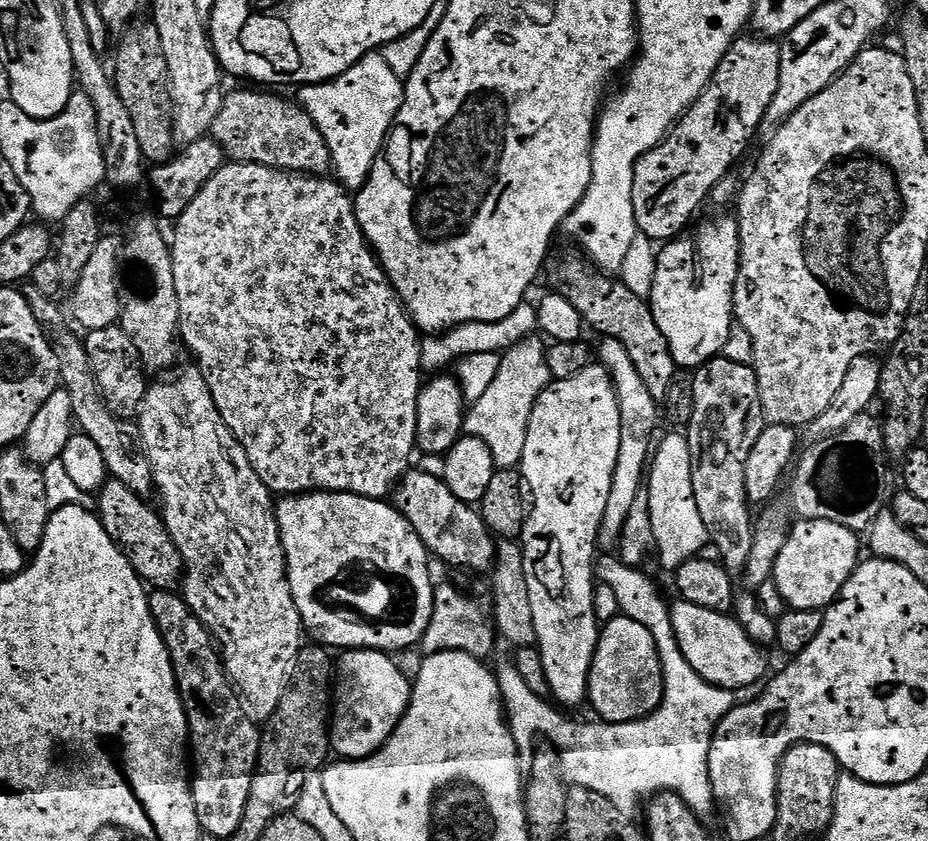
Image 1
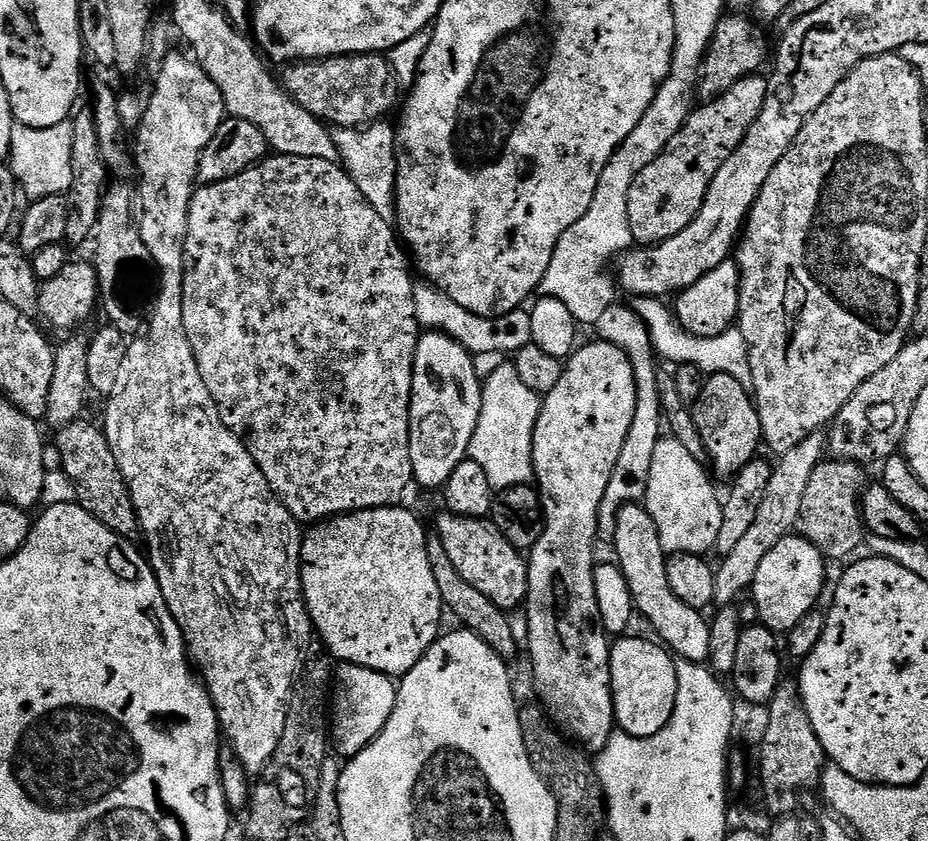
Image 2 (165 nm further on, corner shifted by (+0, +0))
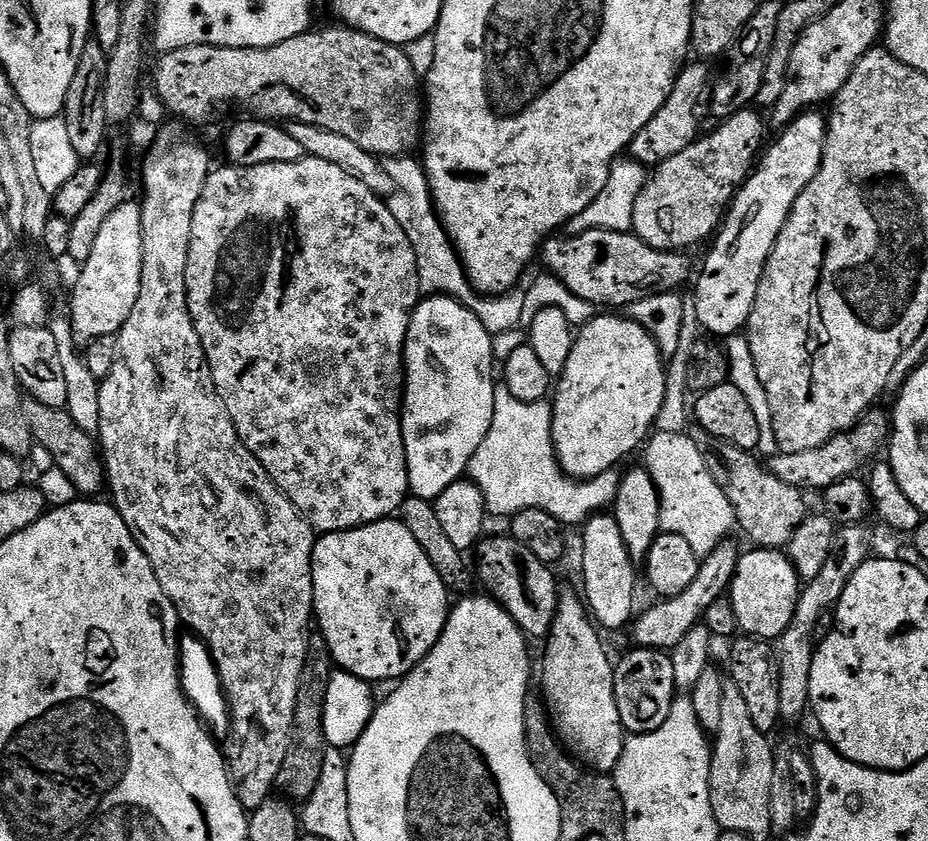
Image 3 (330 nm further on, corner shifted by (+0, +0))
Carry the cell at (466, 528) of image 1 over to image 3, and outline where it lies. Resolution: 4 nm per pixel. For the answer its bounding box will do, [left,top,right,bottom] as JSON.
[475,535,561,641]

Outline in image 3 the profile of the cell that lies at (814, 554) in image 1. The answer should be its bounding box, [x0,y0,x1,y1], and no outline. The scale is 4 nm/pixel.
[730,547,802,642]

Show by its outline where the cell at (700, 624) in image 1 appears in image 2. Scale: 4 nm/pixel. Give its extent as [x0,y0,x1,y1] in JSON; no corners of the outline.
[610,503,712,661]

